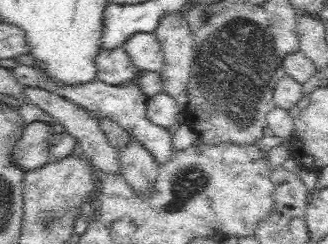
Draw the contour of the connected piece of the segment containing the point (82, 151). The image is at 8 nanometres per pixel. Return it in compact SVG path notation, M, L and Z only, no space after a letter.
M26 86L22 90L22 94L25 98L28 98L32 104L36 104L36 106L40 107L46 114L55 118L55 122L62 124L62 126L65 127L66 133L69 133L76 139L74 155L90 161L90 165L94 166L101 174L121 172L120 159L118 159L119 149L112 146L110 141L107 140L107 132L105 131L104 125L98 122L98 119L96 119L96 116L94 116L91 111L83 109L71 100L52 91L38 87Z

